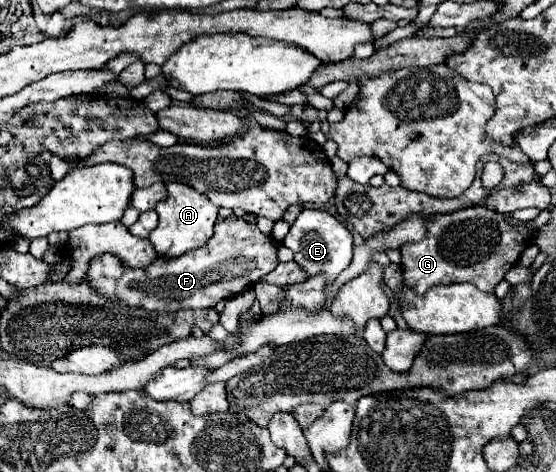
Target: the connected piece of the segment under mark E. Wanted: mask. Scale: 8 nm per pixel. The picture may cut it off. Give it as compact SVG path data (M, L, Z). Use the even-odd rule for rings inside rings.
M303 209L295 223L291 225L289 233L285 235L283 245L295 251L295 261L307 271L307 277L325 273L329 281L335 281L335 277L351 263L353 257L353 237L349 229L327 211Z

